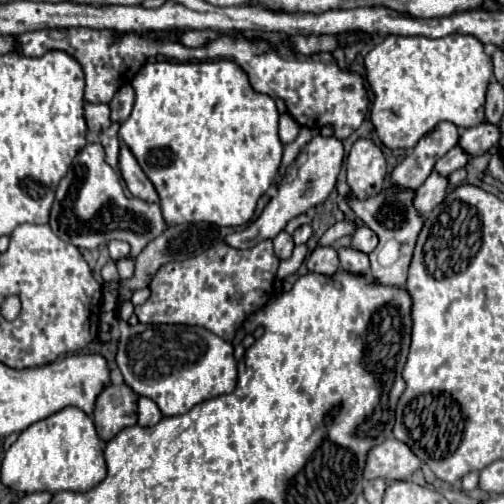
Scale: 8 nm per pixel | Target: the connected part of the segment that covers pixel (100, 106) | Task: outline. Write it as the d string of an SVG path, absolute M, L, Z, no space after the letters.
M85 103L85 119L91 135L97 135L111 125L111 109L105 103Z

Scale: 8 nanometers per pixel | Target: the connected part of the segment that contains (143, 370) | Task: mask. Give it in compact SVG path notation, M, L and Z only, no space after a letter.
M119 319L119 349L117 349L117 365L125 377L125 383L143 397L153 399L165 417L183 415L197 403L219 397L223 393L231 393L237 385L237 361L233 357L233 345L217 337L215 333L203 327L187 327L187 325L127 325Z

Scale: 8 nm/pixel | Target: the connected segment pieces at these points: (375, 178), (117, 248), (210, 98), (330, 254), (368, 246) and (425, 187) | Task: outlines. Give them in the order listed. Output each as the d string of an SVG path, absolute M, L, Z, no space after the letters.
M355 141L347 159L347 183L357 199L375 197L385 181L385 155L369 141Z
M109 241L109 255L113 261L119 261L129 255L129 245L125 241Z
M215 59L201 63L161 61L147 63L133 79L133 113L121 123L119 139L131 149L145 175L161 197L165 223L213 223L221 227L245 225L255 211L259 197L271 187L281 167L283 143L279 139L279 117L269 95L255 93L247 75L235 61Z
M317 247L305 261L311 273L319 275L335 275L339 271L339 257L333 247Z
M359 227L353 235L351 235L351 247L357 249L357 251L363 251L363 253L371 253L375 247L377 247L379 239L375 241L375 233L369 229L369 227Z
M431 173L427 181L415 191L415 197L413 197L419 217L425 217L431 209L435 209L443 201L445 197L443 191L447 191L447 179L441 177L439 173Z

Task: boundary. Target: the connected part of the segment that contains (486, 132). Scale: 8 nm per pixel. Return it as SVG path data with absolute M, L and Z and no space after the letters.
M479 123L477 127L461 131L459 147L463 147L463 151L467 151L467 155L471 157L479 157L487 153L493 145L497 145L497 141L499 141L499 127L491 123Z

